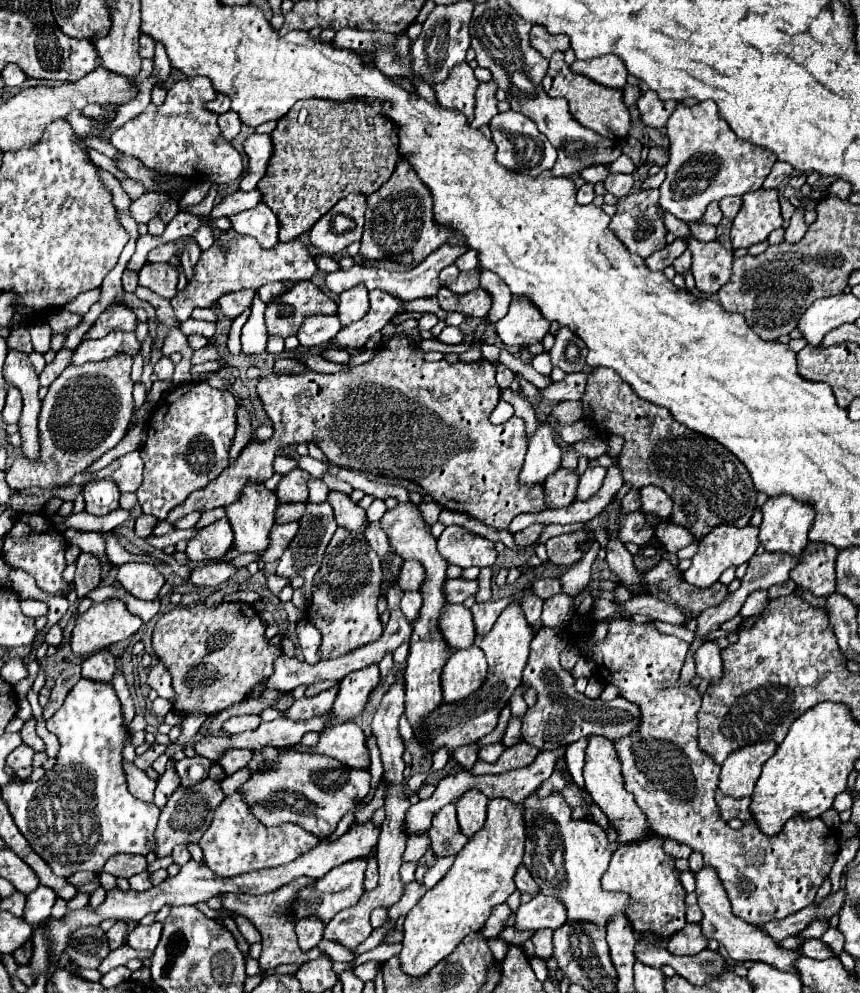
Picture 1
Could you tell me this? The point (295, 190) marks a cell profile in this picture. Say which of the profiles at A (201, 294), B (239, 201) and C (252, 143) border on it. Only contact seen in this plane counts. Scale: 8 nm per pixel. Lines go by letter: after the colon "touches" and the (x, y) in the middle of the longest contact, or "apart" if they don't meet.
A: touches (288, 240)
B: touches (260, 194)
C: touches (268, 161)

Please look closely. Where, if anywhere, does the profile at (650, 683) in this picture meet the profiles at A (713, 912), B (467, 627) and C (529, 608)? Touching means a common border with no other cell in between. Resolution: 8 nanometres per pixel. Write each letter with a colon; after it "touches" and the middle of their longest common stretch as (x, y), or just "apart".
A: touches (728, 898)
B: apart
C: apart

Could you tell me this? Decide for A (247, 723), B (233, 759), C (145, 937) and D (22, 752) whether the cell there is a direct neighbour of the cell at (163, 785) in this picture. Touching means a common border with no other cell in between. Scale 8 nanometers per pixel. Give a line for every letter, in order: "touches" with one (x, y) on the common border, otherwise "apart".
A: apart
B: apart
C: apart
D: apart

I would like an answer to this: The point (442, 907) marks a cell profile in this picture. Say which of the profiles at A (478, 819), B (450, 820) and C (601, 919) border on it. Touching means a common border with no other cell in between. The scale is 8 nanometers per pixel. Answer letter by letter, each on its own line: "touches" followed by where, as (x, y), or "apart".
A: touches (485, 819)
B: touches (461, 849)
C: touches (524, 831)

